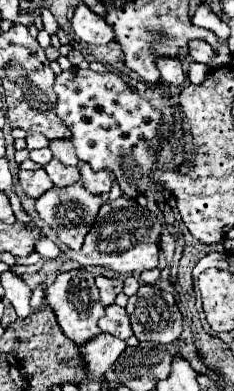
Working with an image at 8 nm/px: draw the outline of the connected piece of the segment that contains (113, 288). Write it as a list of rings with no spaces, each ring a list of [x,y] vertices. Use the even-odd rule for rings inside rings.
[[[95,277],[95,285],[101,293],[101,305],[103,307],[109,307],[113,305],[117,293],[121,293],[123,289],[123,279],[117,277],[117,279],[107,279],[107,277]]]

